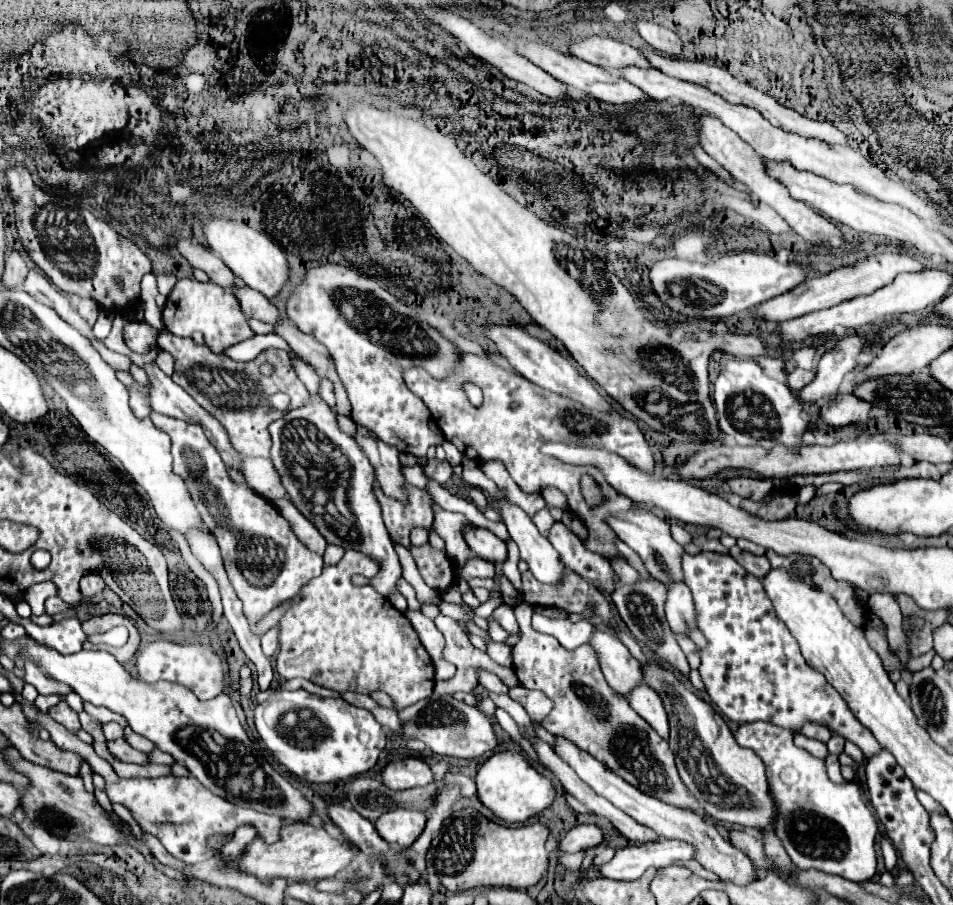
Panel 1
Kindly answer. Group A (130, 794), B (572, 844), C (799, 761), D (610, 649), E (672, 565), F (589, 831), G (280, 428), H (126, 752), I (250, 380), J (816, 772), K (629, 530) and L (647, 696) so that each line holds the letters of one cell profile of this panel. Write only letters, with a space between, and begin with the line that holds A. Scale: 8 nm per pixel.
A
B F
C J
D
E K
G
H
I
L

